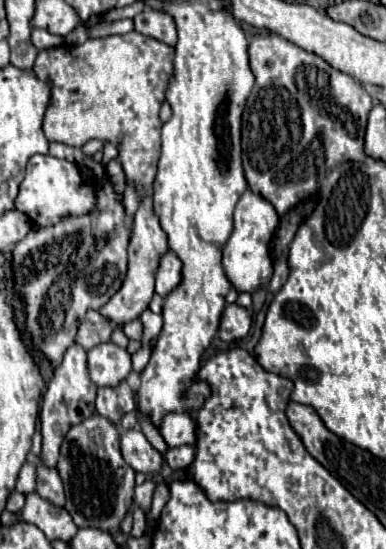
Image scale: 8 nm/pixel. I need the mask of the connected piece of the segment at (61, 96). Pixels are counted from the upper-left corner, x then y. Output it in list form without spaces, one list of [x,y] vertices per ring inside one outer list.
[[[135,30],[121,36],[89,38],[85,44],[79,46],[63,44],[51,50],[41,50],[35,60],[33,72],[39,80],[45,78],[45,82],[49,82],[51,86],[51,104],[43,120],[47,140],[81,148],[89,140],[99,138],[103,142],[115,142],[121,148],[121,140],[129,136],[129,168],[123,168],[123,172],[127,180],[131,180],[137,186],[141,196],[151,194],[161,150],[159,108],[165,102],[165,88],[173,74],[173,56],[175,50],[171,46],[157,42],[155,38],[143,36]]]

